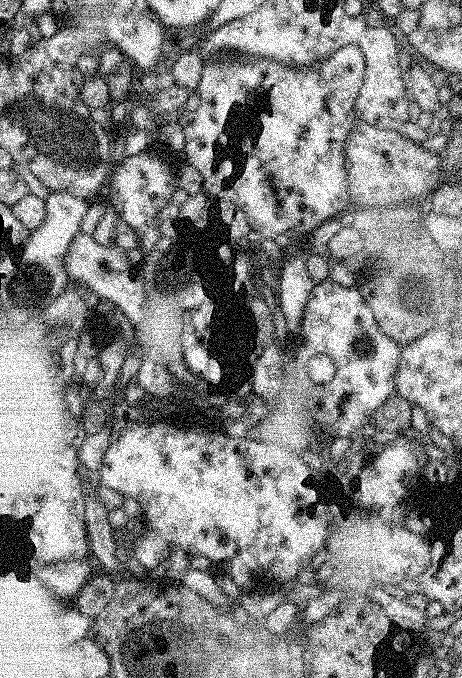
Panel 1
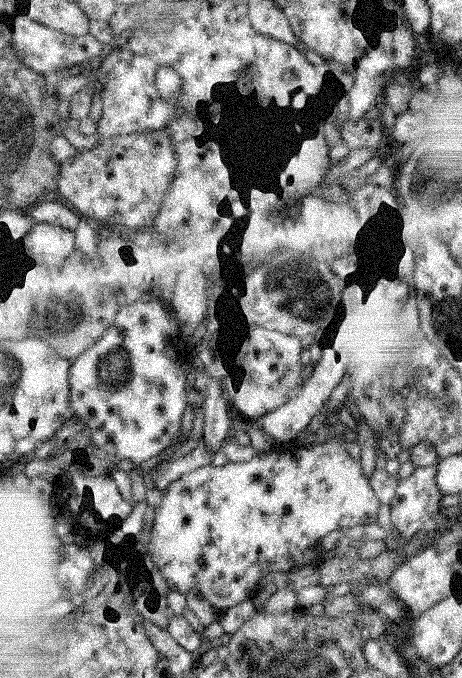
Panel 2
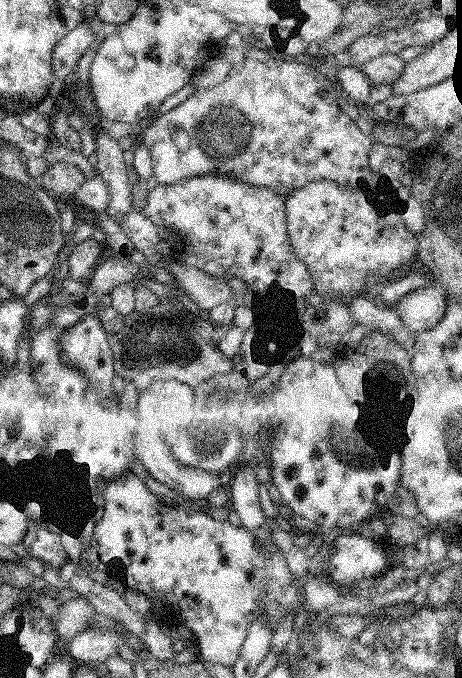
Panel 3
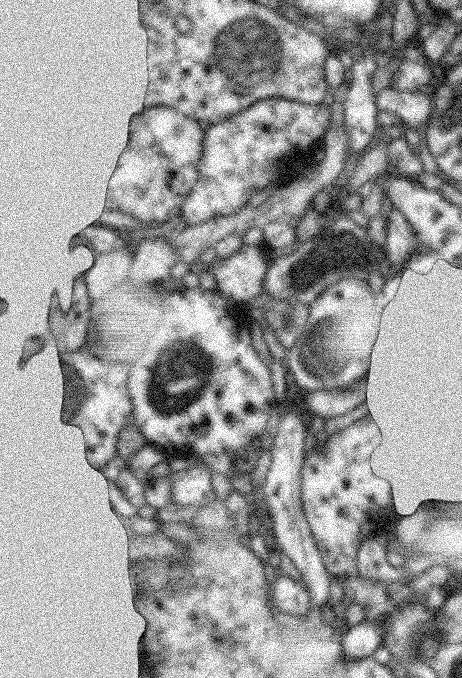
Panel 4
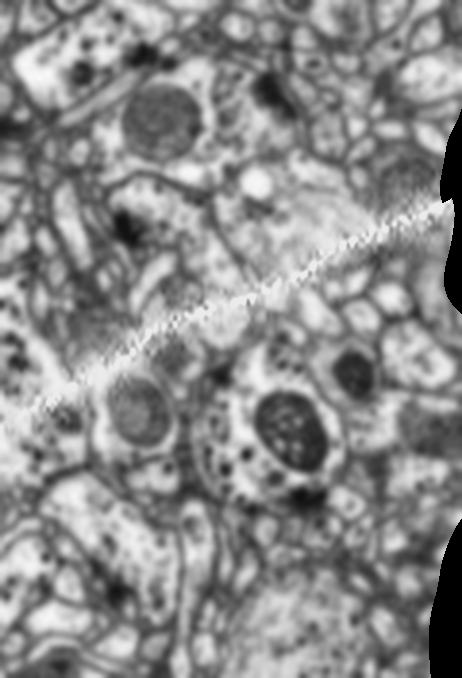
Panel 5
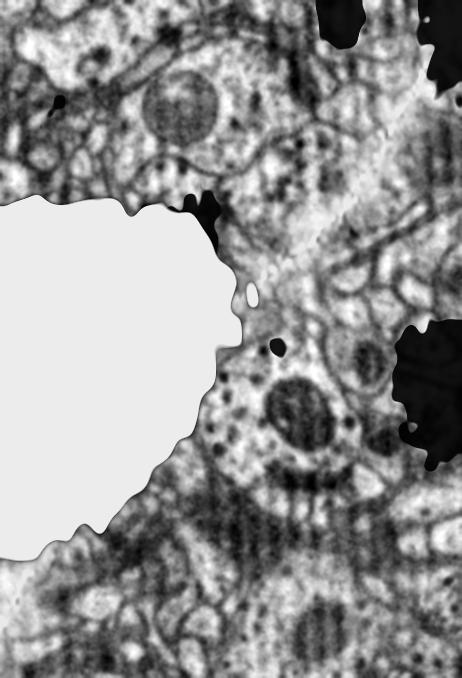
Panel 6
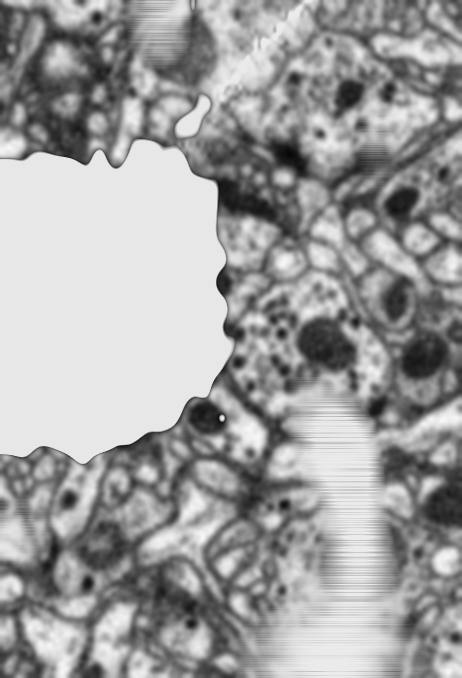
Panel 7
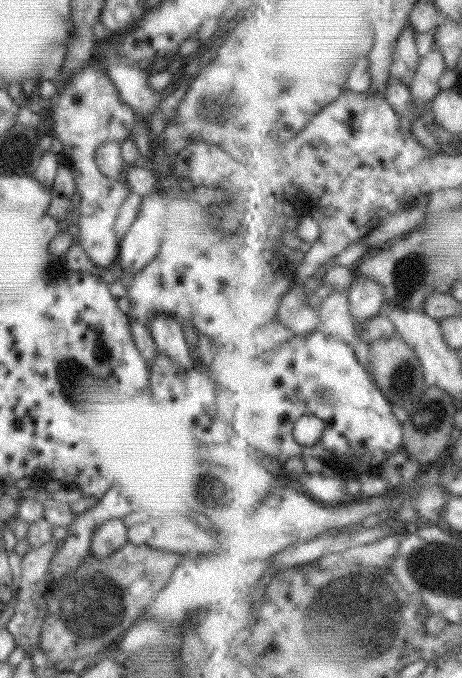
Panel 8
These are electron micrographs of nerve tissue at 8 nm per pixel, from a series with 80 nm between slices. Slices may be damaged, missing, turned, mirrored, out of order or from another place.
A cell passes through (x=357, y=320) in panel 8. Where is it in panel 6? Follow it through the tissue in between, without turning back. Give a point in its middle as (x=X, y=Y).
(x=353, y=277)

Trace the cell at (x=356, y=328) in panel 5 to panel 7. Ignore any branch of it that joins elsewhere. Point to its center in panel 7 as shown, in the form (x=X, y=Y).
(x=415, y=237)

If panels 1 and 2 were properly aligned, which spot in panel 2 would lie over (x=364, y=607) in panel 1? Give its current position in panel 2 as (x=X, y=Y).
(x=98, y=621)

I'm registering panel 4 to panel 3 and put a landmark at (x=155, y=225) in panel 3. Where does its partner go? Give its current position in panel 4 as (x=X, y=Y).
(x=327, y=134)

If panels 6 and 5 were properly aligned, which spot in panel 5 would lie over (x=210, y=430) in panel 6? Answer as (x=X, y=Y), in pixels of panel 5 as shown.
(x=199, y=449)

